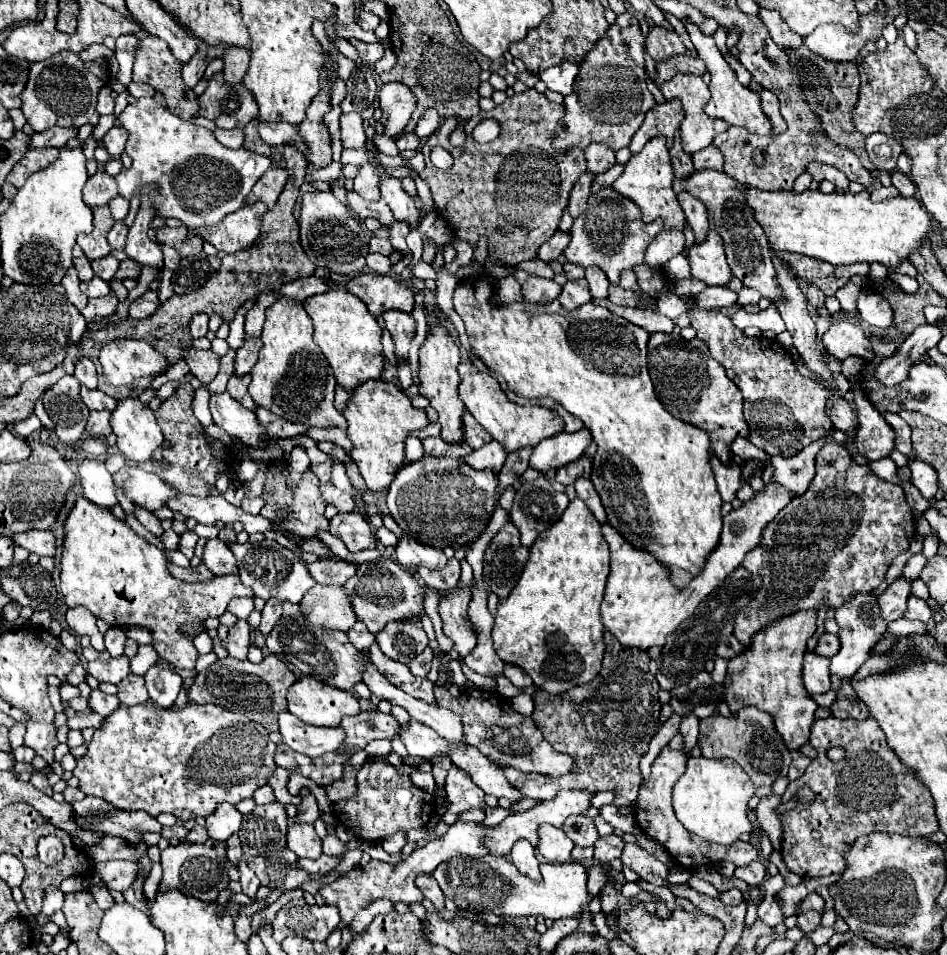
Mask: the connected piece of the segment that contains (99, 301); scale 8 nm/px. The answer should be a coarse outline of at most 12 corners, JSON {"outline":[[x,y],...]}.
{"outline":[[114,294],[88,300],[80,312],[88,322],[94,316],[110,316],[118,306]]}

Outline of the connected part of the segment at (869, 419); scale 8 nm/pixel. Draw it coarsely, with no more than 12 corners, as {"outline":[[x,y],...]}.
{"outline":[[854,390],[856,448],[868,460],[894,450],[894,430]]}

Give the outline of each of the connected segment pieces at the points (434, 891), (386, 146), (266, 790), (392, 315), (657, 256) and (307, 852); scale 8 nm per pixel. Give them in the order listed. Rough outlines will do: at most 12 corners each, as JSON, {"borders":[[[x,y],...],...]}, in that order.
{"borders":[[[428,874],[416,878],[416,886],[436,910],[444,910],[444,894]],[[380,136],[374,142],[378,151],[389,156],[397,156],[397,148],[395,138]],[[268,784],[254,792],[252,800],[258,806],[274,802],[274,792]],[[384,312],[396,360],[408,358],[416,320],[408,312]],[[660,232],[646,250],[648,266],[680,254],[684,234]],[[310,824],[288,828],[288,848],[300,858],[322,854],[322,840]]]}

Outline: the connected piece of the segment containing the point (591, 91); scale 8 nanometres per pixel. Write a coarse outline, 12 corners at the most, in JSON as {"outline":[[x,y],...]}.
{"outline":[[624,12],[584,56],[554,150],[626,148],[656,106]]}

